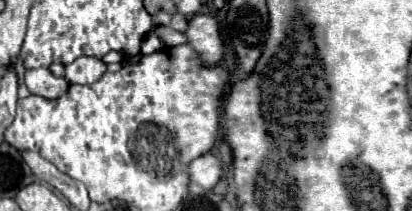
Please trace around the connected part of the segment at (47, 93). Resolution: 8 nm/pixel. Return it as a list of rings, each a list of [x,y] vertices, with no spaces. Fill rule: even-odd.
[[[47,67],[39,69],[27,69],[25,73],[25,85],[33,95],[43,95],[47,99],[55,99],[63,95],[69,87],[65,77],[55,77]]]

